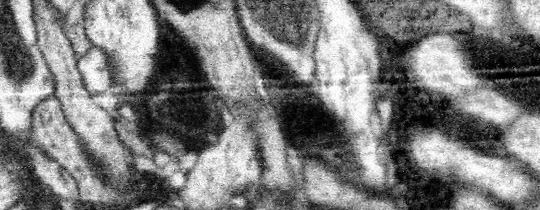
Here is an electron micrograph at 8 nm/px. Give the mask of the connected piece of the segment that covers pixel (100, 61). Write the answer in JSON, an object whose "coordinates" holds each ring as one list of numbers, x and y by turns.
{"coordinates":[[92,46,84,56,77,58,83,84,90,95,104,93,112,88,112,68,100,48]]}

